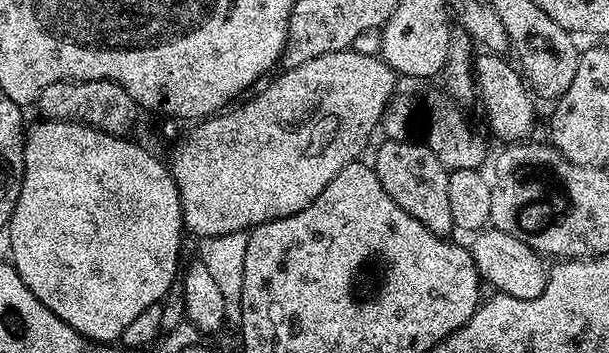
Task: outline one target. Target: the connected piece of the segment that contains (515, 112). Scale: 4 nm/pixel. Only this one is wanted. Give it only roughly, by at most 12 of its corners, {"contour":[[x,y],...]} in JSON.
{"contour":[[479,53],[475,86],[500,144],[532,138],[535,103],[514,62]]}

